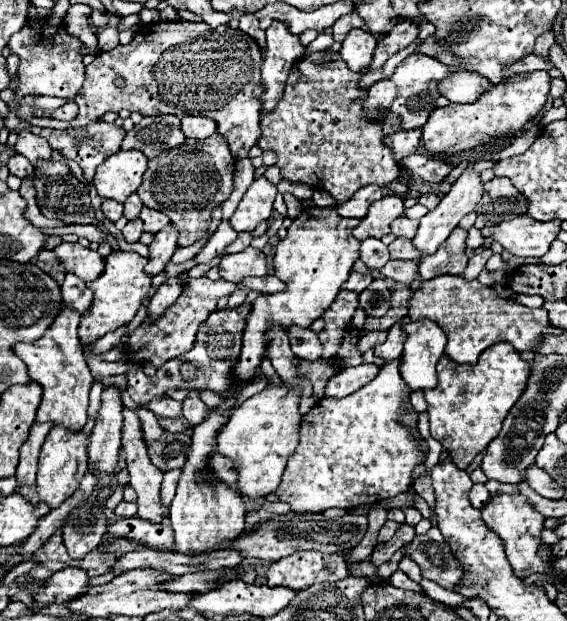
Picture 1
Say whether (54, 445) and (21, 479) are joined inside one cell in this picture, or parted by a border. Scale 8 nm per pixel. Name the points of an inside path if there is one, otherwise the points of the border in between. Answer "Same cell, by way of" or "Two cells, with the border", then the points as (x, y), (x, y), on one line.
Two cells, with the border (35, 485), (39, 452), (53, 426)

